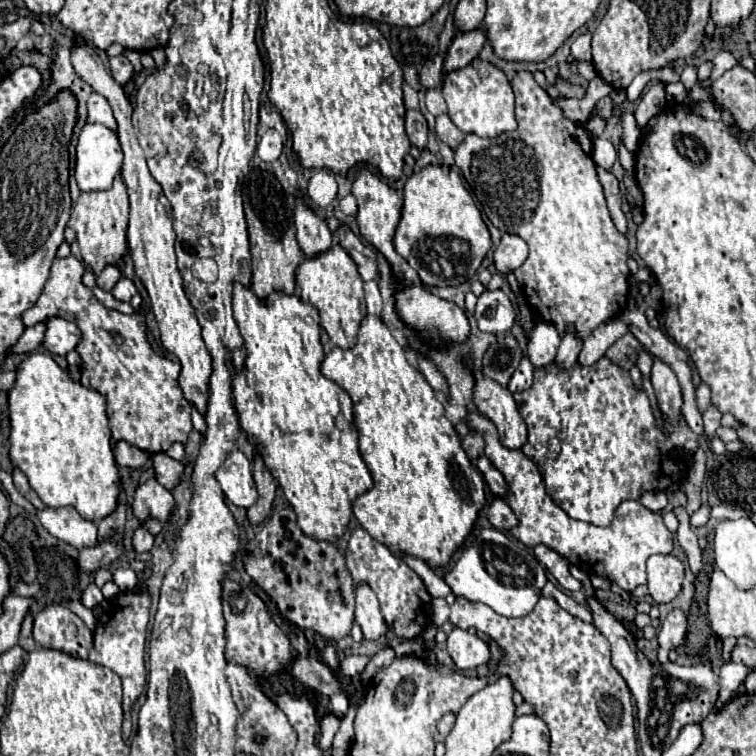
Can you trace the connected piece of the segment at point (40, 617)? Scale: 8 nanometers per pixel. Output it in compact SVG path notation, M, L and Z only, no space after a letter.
M50 603L34 615L32 633L42 647L58 649L78 659L86 659L92 647L92 631L80 617L58 603Z

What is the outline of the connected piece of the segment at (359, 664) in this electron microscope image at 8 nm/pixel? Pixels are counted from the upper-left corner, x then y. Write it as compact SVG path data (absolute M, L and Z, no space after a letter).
M350 655L346 657L342 663L340 663L340 675L344 677L356 677L364 671L366 663L368 663L370 657L356 657L356 655Z

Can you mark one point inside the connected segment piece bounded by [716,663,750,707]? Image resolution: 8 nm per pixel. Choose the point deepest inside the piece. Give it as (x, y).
(732, 675)

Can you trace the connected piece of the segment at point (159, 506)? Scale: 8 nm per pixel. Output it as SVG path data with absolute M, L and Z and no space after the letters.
M148 479L136 489L134 503L132 503L136 517L144 523L148 517L158 519L160 523L166 523L170 519L170 513L176 507L176 501L168 489L164 489L156 479Z

